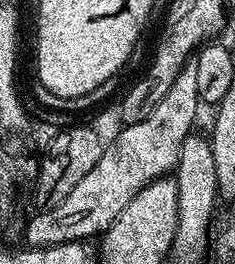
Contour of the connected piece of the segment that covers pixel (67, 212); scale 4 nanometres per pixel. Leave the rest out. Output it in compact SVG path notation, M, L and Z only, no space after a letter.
M192 61L185 63L183 69L179 69L179 77L175 77L171 89L167 89L163 101L159 101L159 105L155 105L155 109L151 109L151 113L143 117L143 121L122 126L122 131L110 143L108 140L104 144L95 169L91 169L91 173L87 173L87 177L83 177L83 181L79 181L79 185L75 185L75 189L67 193L67 197L58 207L52 207L50 211L38 210L37 215L30 217L29 224L25 227L25 239L29 242L26 244L30 248L54 247L60 243L89 241L92 240L92 235L100 236L121 216L123 209L131 205L131 197L135 197L151 181L166 178L176 168L179 149L183 149L183 141L194 130L193 122L197 119L197 110L202 110L203 107L196 73Z

